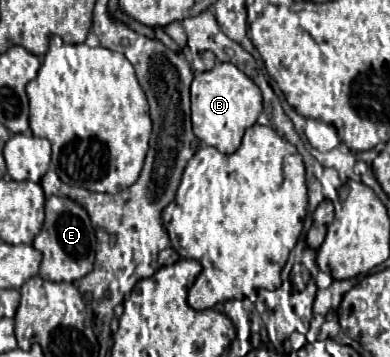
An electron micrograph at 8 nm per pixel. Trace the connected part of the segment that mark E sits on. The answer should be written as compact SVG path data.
M50 196L46 200L46 220L40 234L34 238L32 246L42 252L42 264L40 264L42 280L76 282L82 276L86 276L94 266L94 250L96 250L94 228L90 224L86 210L70 198Z

